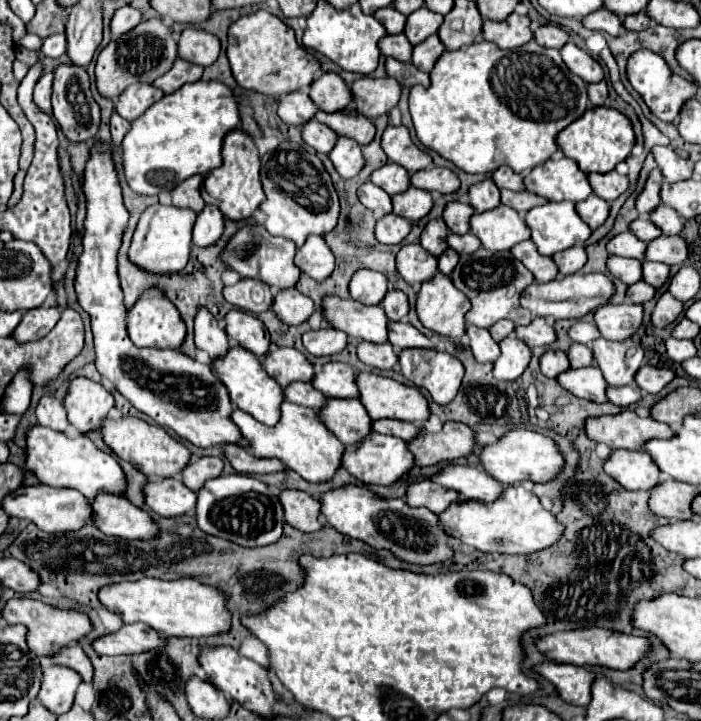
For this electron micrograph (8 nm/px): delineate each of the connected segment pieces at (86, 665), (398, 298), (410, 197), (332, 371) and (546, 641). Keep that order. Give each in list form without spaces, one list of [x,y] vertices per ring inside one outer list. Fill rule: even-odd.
[[[70,646],[70,648],[62,648],[62,652],[58,652],[58,656],[50,656],[50,660],[54,664],[60,666],[68,666],[72,670],[76,670],[84,682],[92,680],[92,664],[88,660],[88,656],[82,652],[82,648],[78,646]]]
[[[388,290],[386,296],[382,298],[382,308],[388,316],[388,320],[396,322],[396,320],[404,320],[410,306],[408,306],[408,298],[402,290]]]
[[[410,186],[406,192],[394,194],[392,204],[394,204],[394,214],[414,222],[414,220],[424,218],[430,212],[432,196],[428,190],[420,190],[420,188]]]
[[[326,362],[320,372],[314,374],[310,382],[314,388],[320,388],[324,396],[332,398],[358,398],[358,388],[354,384],[354,368],[344,362]]]
[[[584,628],[584,630],[570,630],[570,632],[556,632],[556,634],[540,636],[536,640],[536,648],[540,654],[544,654],[552,662],[564,662],[564,664],[576,664],[576,666],[606,666],[614,670],[626,670],[636,660],[646,656],[650,642],[646,638],[610,632],[606,628]]]

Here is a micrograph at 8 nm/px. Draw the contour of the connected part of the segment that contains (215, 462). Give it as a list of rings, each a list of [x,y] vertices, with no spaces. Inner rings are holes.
[[[202,456],[202,458],[190,462],[180,474],[182,474],[182,482],[190,490],[198,492],[206,480],[220,476],[222,468],[224,468],[224,462],[220,458],[216,458],[216,456]]]

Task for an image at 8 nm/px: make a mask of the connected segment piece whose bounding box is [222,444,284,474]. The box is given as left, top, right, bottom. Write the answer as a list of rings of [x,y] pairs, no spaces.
[[[226,444],[224,456],[230,460],[232,468],[240,474],[264,474],[264,472],[278,472],[284,470],[284,464],[274,458],[256,458],[240,444]]]

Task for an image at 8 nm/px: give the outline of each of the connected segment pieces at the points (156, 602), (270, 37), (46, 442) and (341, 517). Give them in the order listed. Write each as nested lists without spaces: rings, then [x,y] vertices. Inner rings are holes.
[[[142,578],[136,582],[108,584],[98,590],[98,600],[108,612],[122,616],[124,624],[142,622],[164,636],[210,636],[230,628],[230,612],[226,610],[224,594],[212,586],[204,586],[194,578],[160,580]]]
[[[258,10],[240,16],[228,30],[226,56],[230,60],[232,74],[242,88],[256,90],[270,96],[282,96],[292,90],[304,90],[320,72],[320,62],[306,50],[302,50],[294,38],[294,30],[288,28],[278,16]]]
[[[40,424],[26,430],[26,462],[24,470],[36,476],[42,484],[56,488],[74,488],[82,492],[88,500],[94,500],[98,490],[110,494],[122,494],[126,488],[126,478],[120,464],[106,452],[98,450],[86,436],[78,434],[74,438],[64,432],[54,432],[52,428],[42,428]]]
[[[346,484],[334,490],[328,490],[320,496],[320,512],[330,526],[338,532],[358,538],[372,548],[386,548],[400,560],[410,564],[434,564],[448,560],[452,548],[448,536],[438,526],[438,518],[428,508],[410,508],[402,498],[380,498],[368,486]]]

